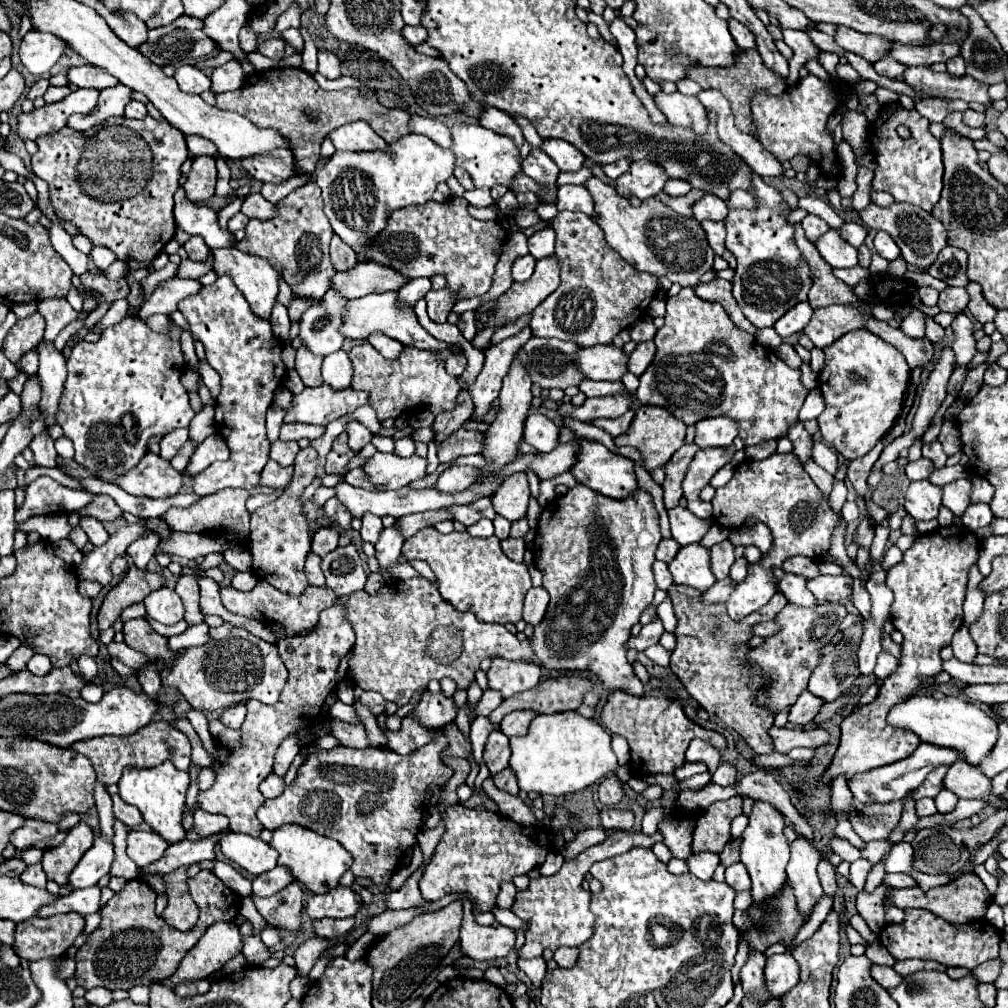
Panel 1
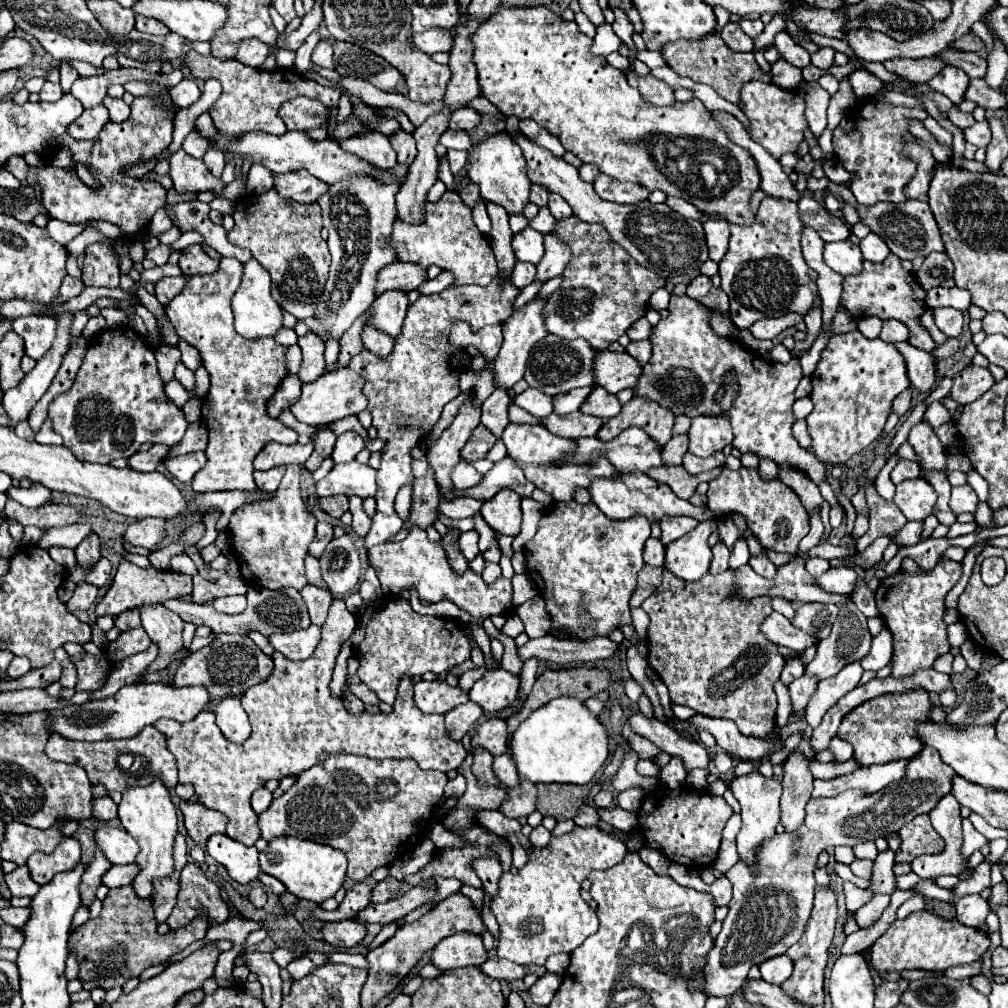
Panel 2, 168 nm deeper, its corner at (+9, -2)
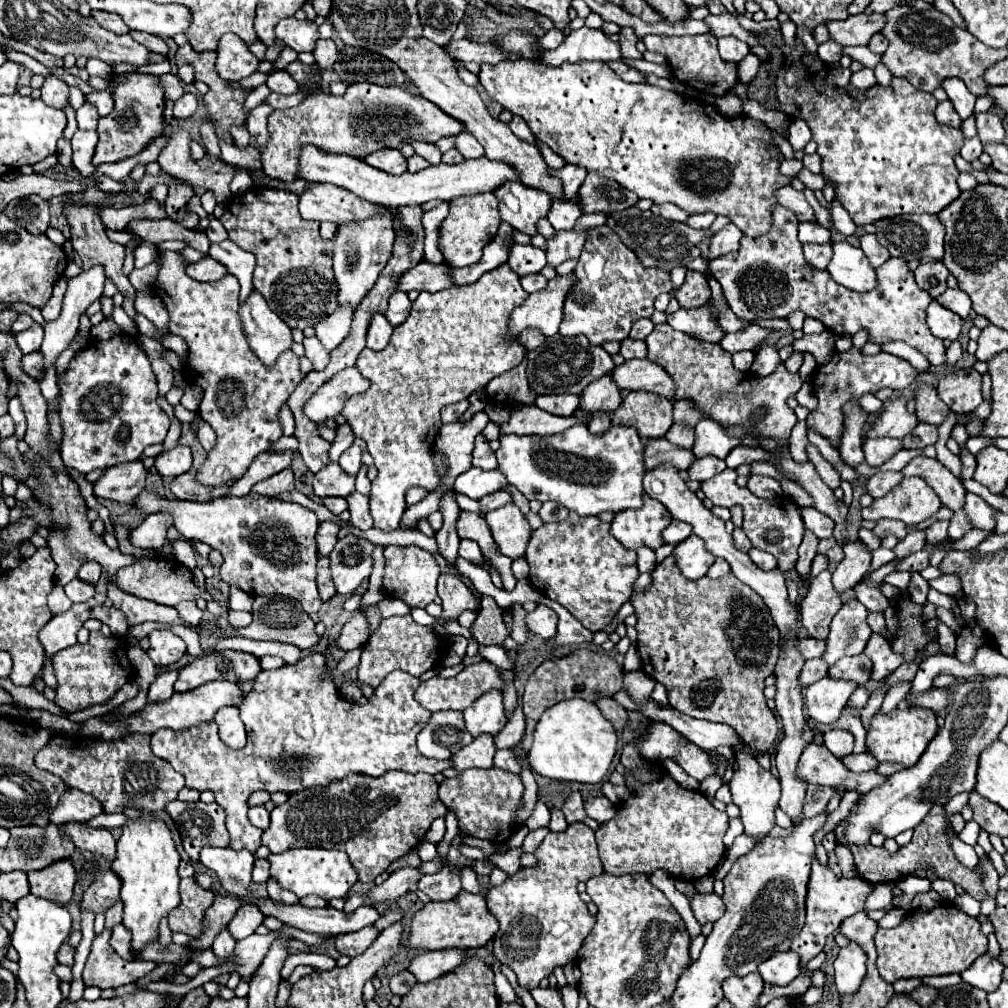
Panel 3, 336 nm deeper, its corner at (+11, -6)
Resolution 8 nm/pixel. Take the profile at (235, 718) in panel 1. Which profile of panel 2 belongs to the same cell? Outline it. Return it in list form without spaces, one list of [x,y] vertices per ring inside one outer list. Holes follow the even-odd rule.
[[[223,698],[215,706],[217,726],[231,742],[245,742],[249,738],[249,720],[239,698]]]

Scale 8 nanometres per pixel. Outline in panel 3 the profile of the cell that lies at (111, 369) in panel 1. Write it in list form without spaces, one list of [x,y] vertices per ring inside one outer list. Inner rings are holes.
[[[117,334],[109,340],[97,340],[95,344],[87,344],[67,366],[63,374],[57,376],[57,384],[61,390],[59,396],[59,414],[63,422],[63,442],[61,442],[61,458],[69,468],[75,468],[83,474],[91,470],[105,470],[109,466],[121,462],[141,460],[143,448],[149,444],[163,442],[169,432],[169,418],[157,404],[157,380],[151,370],[151,362],[129,334]]]

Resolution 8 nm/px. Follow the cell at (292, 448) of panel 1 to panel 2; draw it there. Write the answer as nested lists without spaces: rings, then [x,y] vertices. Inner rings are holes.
[[[309,441],[305,445],[297,443],[295,446],[287,446],[287,444],[279,444],[279,442],[269,442],[257,454],[255,470],[269,470],[269,468],[275,468],[275,466],[287,466],[287,464],[293,464],[293,462],[294,464],[303,465],[311,456],[313,450],[313,441]],[[299,460],[302,460],[302,462],[297,463]]]

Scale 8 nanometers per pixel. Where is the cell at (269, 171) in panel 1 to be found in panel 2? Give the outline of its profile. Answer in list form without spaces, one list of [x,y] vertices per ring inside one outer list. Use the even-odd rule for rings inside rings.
[[[307,170],[273,174],[273,184],[283,198],[293,198],[303,204],[317,202],[319,196],[327,190],[327,184],[317,182],[317,178],[313,178]]]

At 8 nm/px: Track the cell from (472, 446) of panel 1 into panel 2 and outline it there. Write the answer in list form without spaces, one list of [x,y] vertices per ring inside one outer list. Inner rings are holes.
[[[479,424],[479,426],[473,430],[473,434],[471,434],[471,438],[467,440],[467,444],[463,446],[461,456],[467,458],[467,460],[485,458],[487,452],[493,448],[493,444],[495,444],[493,432],[487,430],[483,424]]]

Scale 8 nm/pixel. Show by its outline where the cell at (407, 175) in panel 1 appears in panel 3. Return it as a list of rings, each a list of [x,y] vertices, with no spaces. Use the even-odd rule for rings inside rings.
[[[369,218],[363,226],[339,226],[333,254],[333,272],[339,282],[339,304],[351,302],[351,306],[357,306],[361,302],[363,294],[371,290],[391,258],[393,242],[395,234],[391,234],[391,222],[387,222],[387,218]]]

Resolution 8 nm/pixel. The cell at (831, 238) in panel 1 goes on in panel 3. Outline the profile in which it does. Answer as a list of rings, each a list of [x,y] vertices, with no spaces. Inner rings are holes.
[[[849,242],[833,244],[833,260],[827,266],[833,280],[853,292],[869,292],[877,286],[875,268],[869,264],[861,248]]]

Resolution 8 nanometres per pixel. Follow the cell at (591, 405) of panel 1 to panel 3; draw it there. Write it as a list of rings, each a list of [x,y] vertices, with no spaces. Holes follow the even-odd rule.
[[[611,372],[593,380],[587,390],[581,392],[581,408],[585,412],[595,412],[595,410],[605,410],[611,412],[619,406],[621,402],[621,390],[617,388],[617,384],[613,382]]]

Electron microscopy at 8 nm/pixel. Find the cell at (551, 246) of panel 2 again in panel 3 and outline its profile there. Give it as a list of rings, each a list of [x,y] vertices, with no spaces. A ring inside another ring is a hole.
[[[587,230],[557,232],[553,240],[547,240],[547,264],[559,266],[569,258],[579,258],[585,238],[587,238]]]

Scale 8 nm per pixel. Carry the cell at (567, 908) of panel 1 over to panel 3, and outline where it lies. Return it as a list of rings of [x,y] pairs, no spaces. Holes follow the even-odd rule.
[[[583,822],[569,824],[567,830],[559,834],[549,832],[543,844],[537,848],[535,856],[539,858],[539,864],[535,868],[521,868],[507,882],[491,888],[487,894],[487,906],[491,908],[491,914],[499,920],[499,930],[493,938],[493,956],[515,972],[519,986],[525,990],[537,988],[539,982],[547,978],[557,966],[565,966],[577,958],[583,940],[595,924],[595,918],[589,914],[587,904],[579,898],[577,884],[587,882],[589,878],[603,872],[595,834]]]

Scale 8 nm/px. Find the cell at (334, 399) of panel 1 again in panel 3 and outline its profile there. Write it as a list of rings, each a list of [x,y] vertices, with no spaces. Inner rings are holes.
[[[357,366],[347,368],[329,382],[325,382],[305,404],[305,414],[313,422],[321,424],[325,418],[333,418],[341,414],[345,402],[359,392],[365,392],[369,388],[369,380],[361,376]]]

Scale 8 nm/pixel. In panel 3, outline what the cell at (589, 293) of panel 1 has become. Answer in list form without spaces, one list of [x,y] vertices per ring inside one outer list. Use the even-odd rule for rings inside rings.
[[[607,224],[589,230],[575,274],[579,284],[575,284],[567,294],[559,334],[585,334],[595,346],[601,346],[607,340],[621,342],[627,338],[635,320],[649,318],[655,312],[653,300],[659,294],[673,290],[669,272],[663,268],[645,268],[635,252],[631,252]]]

